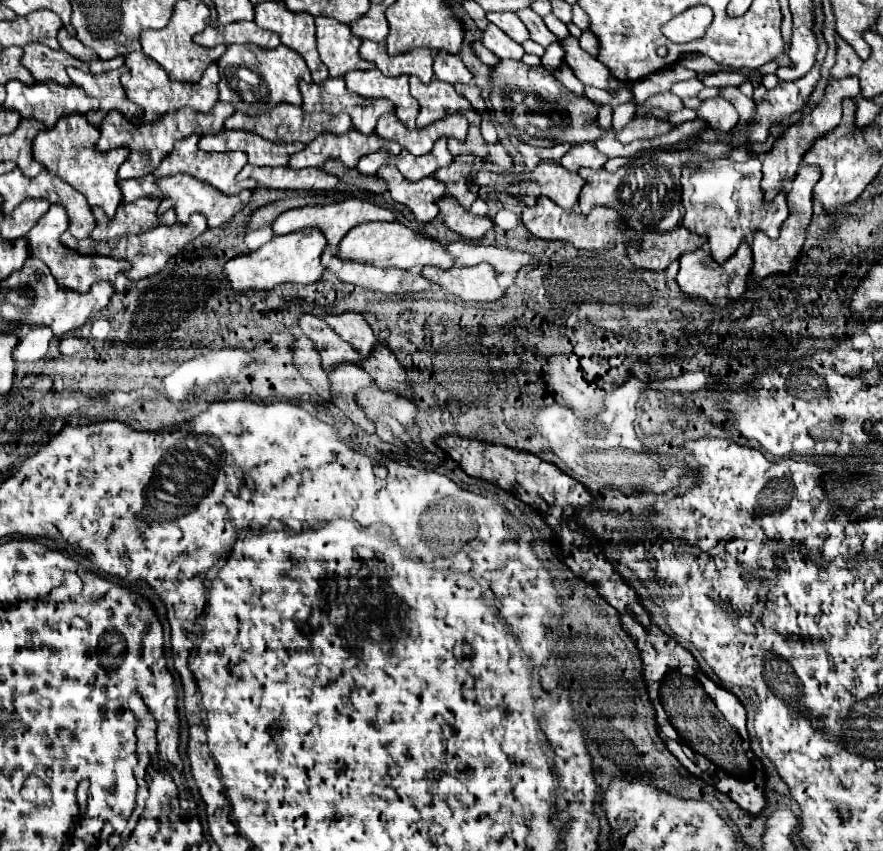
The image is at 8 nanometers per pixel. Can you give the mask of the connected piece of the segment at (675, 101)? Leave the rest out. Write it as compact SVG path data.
M663 92L659 96L653 96L651 102L647 102L647 106L657 106L657 108L663 108L665 112L677 112L683 108L683 102L679 96L675 96L673 92Z

